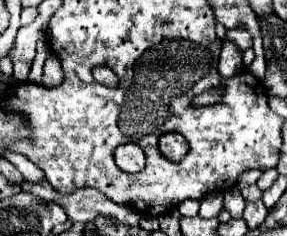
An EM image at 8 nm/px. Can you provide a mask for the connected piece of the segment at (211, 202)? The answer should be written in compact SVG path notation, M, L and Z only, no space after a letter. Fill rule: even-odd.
M214 192L211 193L210 195L206 195L202 199L202 203L200 201L200 208L198 214L200 217L204 219L209 219L218 216L222 208L223 208L223 193Z

